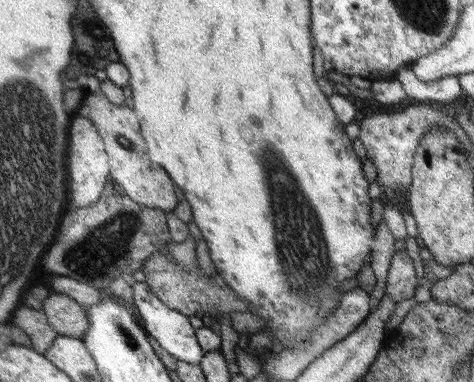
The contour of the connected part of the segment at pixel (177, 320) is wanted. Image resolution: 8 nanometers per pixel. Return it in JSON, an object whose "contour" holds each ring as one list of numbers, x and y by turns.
{"contour":[[135,282,132,286,132,291,133,303,135,303,135,307,137,307,137,313,139,313,141,321,143,321,143,328,160,343,165,351,178,361,185,361,185,363,191,363,191,365,199,365,199,362,201,362,201,359,203,359,205,355,204,349,200,347,197,329,191,326,189,317,183,315,182,312,167,307,167,305,155,295,154,290,151,289,146,282]]}

